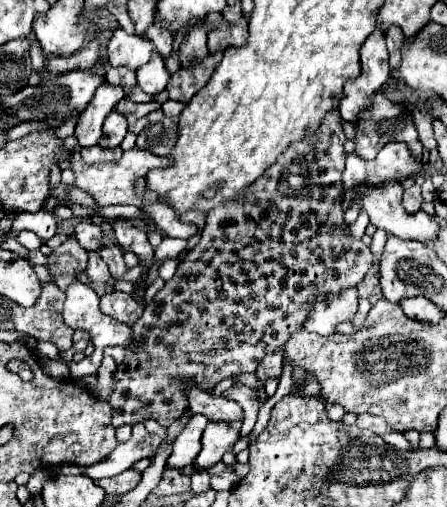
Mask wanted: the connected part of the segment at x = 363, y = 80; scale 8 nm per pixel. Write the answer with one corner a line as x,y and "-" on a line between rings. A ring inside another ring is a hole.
381,27
367,37
361,47
361,75
345,83
345,97
341,99
339,111
345,121
355,121
357,113
369,103
369,95
377,93
389,77
389,55
385,47
385,33

